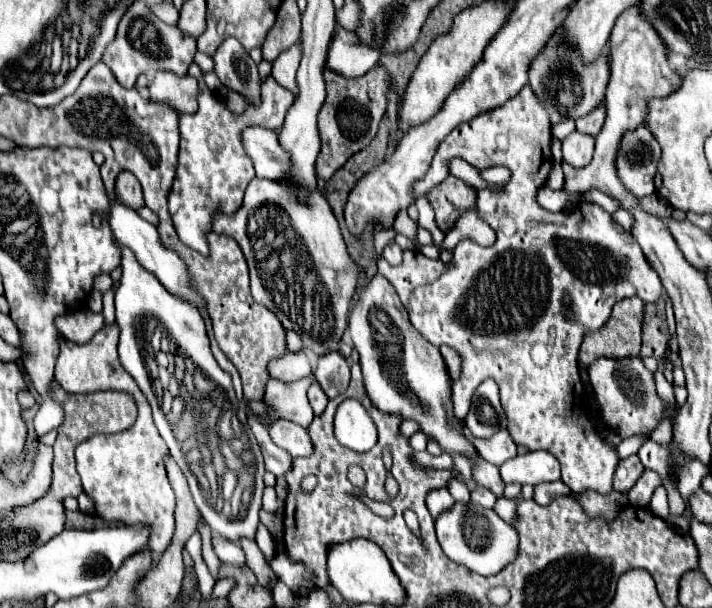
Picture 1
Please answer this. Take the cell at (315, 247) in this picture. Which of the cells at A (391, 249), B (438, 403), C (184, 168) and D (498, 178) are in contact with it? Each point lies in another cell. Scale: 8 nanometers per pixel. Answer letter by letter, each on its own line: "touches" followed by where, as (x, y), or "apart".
A: apart
B: touches (348, 316)
C: touches (235, 211)
D: apart

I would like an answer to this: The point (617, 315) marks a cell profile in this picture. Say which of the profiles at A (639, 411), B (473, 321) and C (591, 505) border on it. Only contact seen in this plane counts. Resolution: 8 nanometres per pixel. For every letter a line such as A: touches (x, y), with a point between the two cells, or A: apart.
A: touches (617, 358)
B: touches (610, 314)
C: apart

